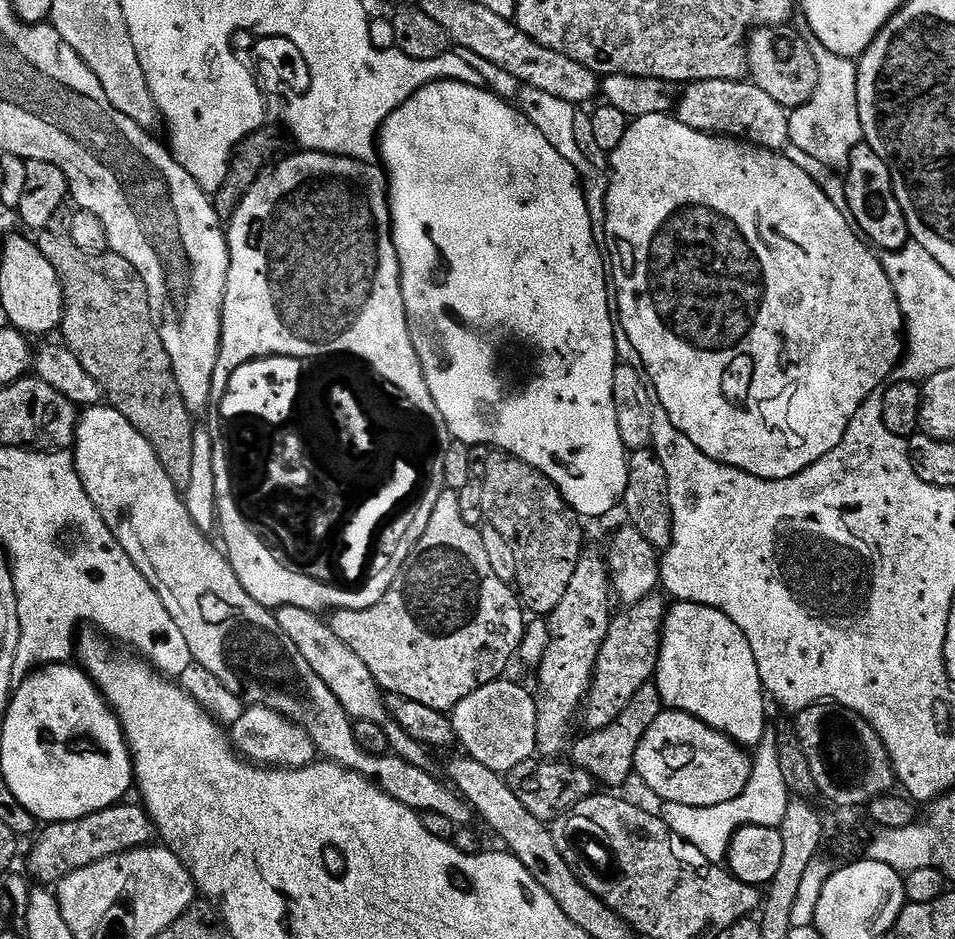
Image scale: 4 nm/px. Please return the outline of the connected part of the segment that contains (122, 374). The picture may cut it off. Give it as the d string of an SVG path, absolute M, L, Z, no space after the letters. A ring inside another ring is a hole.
M64 234L64 236L48 236L45 240L41 239L39 245L42 254L54 266L54 270L60 279L60 289L63 291L64 317L60 320L59 326L59 331L61 333L64 332L63 343L72 351L74 358L78 358L78 362L82 362L82 366L86 368L86 374L90 374L90 378L94 378L100 383L101 389L106 393L107 403L119 410L150 442L150 446L154 446L154 454L158 454L160 465L166 470L166 474L170 474L170 482L174 482L174 486L178 489L187 488L190 482L190 469L194 466L194 427L192 428L194 416L193 413L188 411L182 394L178 390L178 382L172 373L172 363L160 341L160 334L157 325L154 323L152 307L148 305L148 291L144 289L139 272L136 271L134 266L130 266L130 262L126 262L126 258L121 256L115 254L104 256L105 254L93 254L82 251L72 240L71 235L68 234Z

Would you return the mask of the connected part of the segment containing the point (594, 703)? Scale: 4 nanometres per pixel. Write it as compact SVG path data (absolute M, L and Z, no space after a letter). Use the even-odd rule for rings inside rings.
M660 594L647 596L642 602L625 607L624 613L613 615L606 642L598 654L596 672L588 699L582 705L585 729L595 730L610 726L626 710L626 706L655 677L660 661L660 643L664 637L665 597Z

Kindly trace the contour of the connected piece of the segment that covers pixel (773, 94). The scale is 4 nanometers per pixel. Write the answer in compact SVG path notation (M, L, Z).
M757 28L746 45L746 62L750 67L751 83L757 84L774 102L795 110L812 100L818 90L818 62L813 45L800 36L787 36L787 31L775 28Z

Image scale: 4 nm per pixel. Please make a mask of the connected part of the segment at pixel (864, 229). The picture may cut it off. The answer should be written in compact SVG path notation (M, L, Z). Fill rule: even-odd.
M862 142L850 154L846 171L848 173L844 176L845 201L843 200L843 203L846 205L847 215L853 225L877 249L897 252L898 249L903 248L910 240L908 223L902 214L902 206L898 206L898 198L894 194L894 186L886 162L882 162L882 158L878 158L876 151L867 142Z

